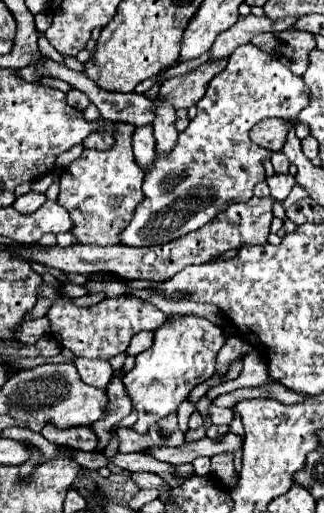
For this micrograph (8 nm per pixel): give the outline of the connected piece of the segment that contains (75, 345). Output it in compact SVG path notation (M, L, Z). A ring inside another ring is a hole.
M41 284L37 290L37 296L53 300L49 312L45 314L49 318L51 336L61 346L69 348L75 356L83 356L83 358L109 360L127 350L133 334L141 330L157 330L167 320L167 316L159 308L131 295L107 298L92 305L91 308L81 308L69 296L65 296L63 284L57 284L57 286Z

